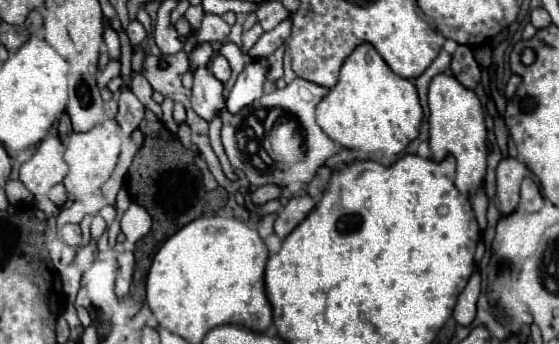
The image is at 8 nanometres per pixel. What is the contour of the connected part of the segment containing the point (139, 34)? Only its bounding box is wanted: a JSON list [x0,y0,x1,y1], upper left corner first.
[127,20,145,46]

